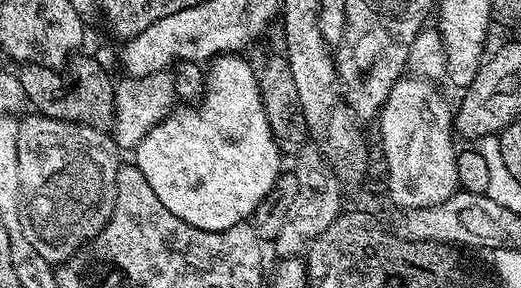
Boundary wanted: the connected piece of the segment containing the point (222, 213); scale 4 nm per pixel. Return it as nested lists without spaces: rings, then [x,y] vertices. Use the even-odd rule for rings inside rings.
[[[221,54],[216,57],[208,65],[207,68],[207,91],[201,96],[196,106],[177,106],[170,112],[166,120],[162,124],[156,124],[149,133],[143,137],[135,149],[135,163],[139,170],[143,170],[143,178],[147,178],[147,182],[151,185],[151,190],[155,190],[155,194],[159,198],[159,202],[163,202],[163,206],[167,206],[167,210],[171,210],[171,214],[175,214],[175,218],[183,218],[183,222],[187,222],[191,226],[195,226],[199,230],[227,230],[236,224],[244,224],[252,217],[253,212],[259,206],[259,202],[263,202],[263,198],[273,189],[275,182],[283,171],[281,159],[283,153],[277,147],[277,140],[273,136],[271,126],[267,122],[267,114],[263,110],[263,98],[261,91],[257,85],[257,72],[252,68],[241,54]]]

